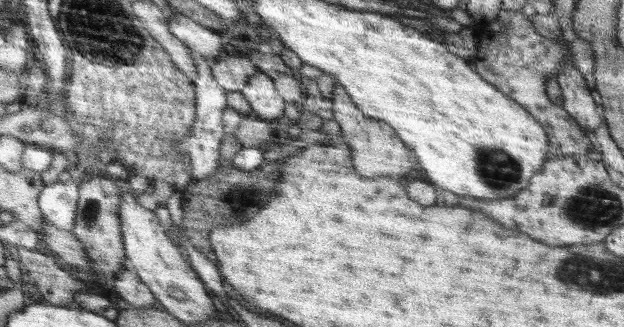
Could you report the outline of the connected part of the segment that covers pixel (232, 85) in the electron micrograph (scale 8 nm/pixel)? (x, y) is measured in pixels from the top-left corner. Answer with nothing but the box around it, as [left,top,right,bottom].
[210,56,258,91]

